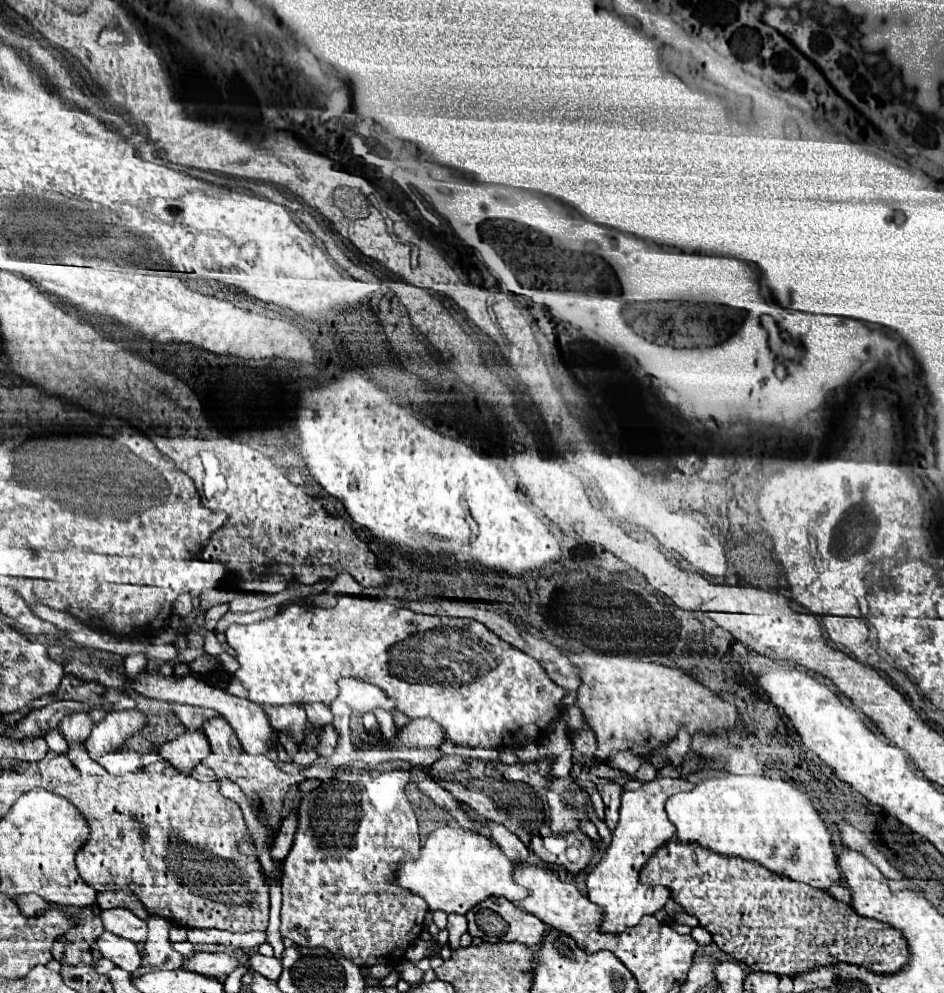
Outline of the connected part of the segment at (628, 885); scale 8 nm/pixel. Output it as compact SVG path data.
M655 778L645 782L639 790L623 792L621 796L621 816L619 824L613 830L613 840L605 848L601 862L587 872L587 896L593 904L603 908L601 932L623 932L629 926L635 926L645 914L655 914L665 906L671 892L663 886L643 886L639 884L639 870L649 860L649 856L667 840L675 838L673 824L665 814L665 800L671 794L691 790L693 784L679 778Z

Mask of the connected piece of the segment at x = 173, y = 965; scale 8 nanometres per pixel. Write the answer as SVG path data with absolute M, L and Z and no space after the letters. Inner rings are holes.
M149 916L147 920L149 936L143 950L143 968L161 968L161 970L179 970L183 956L173 950L169 940L171 922L163 916Z

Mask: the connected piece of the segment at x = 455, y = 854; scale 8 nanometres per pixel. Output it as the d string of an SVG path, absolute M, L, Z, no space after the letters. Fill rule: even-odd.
M443 826L427 836L417 858L405 854L397 866L395 884L425 898L429 910L465 914L487 896L503 896L507 900L525 898L525 888L513 882L511 870L513 862L487 836L465 828Z

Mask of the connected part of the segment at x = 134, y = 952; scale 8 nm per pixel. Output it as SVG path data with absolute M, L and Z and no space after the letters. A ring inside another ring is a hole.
M103 932L97 938L97 946L105 958L109 958L113 964L117 964L127 972L137 970L141 964L141 954L137 946L129 940L121 940L119 936L113 936L111 932Z

